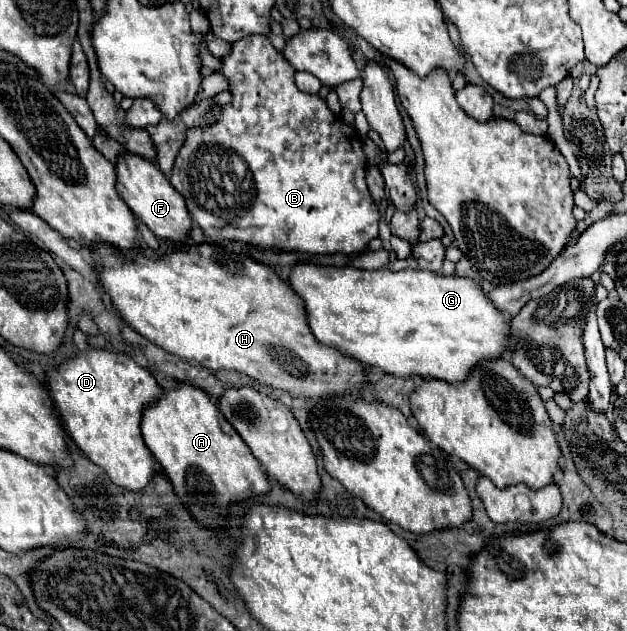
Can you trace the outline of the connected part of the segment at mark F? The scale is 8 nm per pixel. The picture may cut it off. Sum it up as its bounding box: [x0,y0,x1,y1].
[116,151,192,243]

